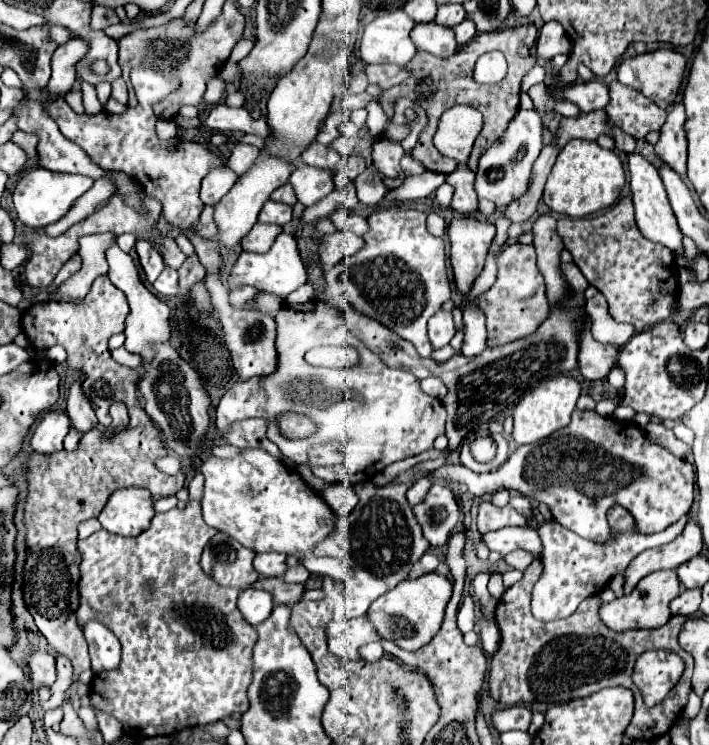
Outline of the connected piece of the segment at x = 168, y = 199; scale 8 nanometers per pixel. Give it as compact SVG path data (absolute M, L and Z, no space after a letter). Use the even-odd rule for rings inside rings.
M48 97L44 109L56 121L62 135L80 145L100 167L132 175L144 187L148 197L162 203L164 219L190 239L200 263L206 269L206 275L222 273L220 243L214 239L204 239L196 233L196 225L204 207L204 203L200 201L200 181L208 175L208 171L224 165L216 153L212 153L202 143L188 141L178 135L172 139L160 139L154 129L158 117L154 115L152 107L127 107L124 113L100 111L96 115L78 115L68 107L64 97Z

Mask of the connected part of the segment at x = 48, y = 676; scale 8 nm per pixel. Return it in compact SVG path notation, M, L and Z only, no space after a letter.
M32 653L28 657L32 681L36 687L50 687L56 681L56 657L50 653Z

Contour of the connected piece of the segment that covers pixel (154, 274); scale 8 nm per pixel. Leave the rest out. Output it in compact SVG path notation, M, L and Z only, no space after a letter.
M138 239L136 241L136 253L138 253L138 259L140 259L140 265L142 265L142 271L146 275L146 281L148 283L154 283L158 279L158 275L162 273L164 269L164 263L162 263L162 257L158 251L154 251L150 247L150 243Z

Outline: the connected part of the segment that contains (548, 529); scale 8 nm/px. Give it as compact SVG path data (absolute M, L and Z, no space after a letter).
M612 507L608 511L608 523L618 533L618 539L614 539L612 543L606 543L606 545L590 543L582 537L576 537L566 527L560 527L560 523L546 521L538 529L540 539L544 543L544 555L542 555L544 573L538 579L538 583L534 585L534 593L532 593L534 617L540 621L554 621L554 619L570 617L586 597L602 593L602 589L608 585L608 581L614 575L624 573L636 555L640 555L646 549L660 547L664 543L674 541L682 533L686 521L688 521L688 515L684 515L684 519L680 519L680 521L676 521L670 527L670 531L662 531L662 533L654 533L654 535L640 535L640 533L632 531L634 529L632 515L624 507Z

